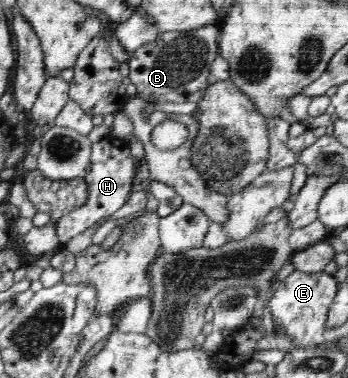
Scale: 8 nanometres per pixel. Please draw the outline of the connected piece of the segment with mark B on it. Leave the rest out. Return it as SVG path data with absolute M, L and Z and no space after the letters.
M219 24L203 25L193 31L159 32L155 41L136 49L128 64L139 97L159 106L165 102L198 104L210 85L207 77L211 64L219 56L219 36Z

